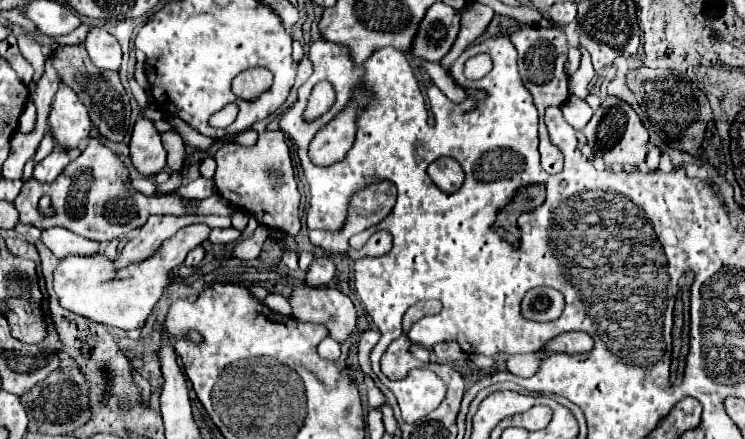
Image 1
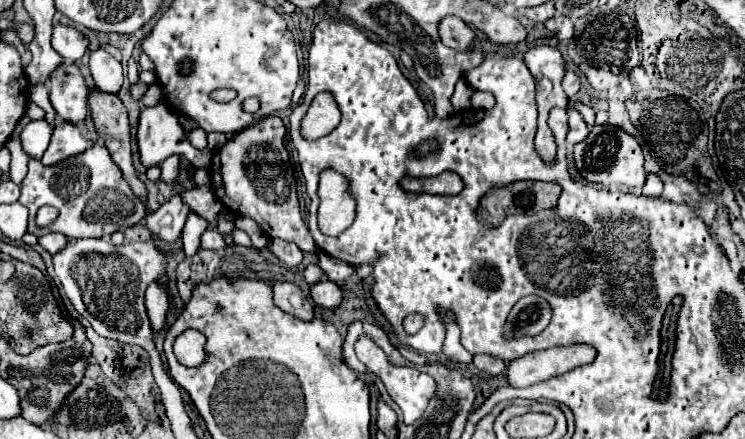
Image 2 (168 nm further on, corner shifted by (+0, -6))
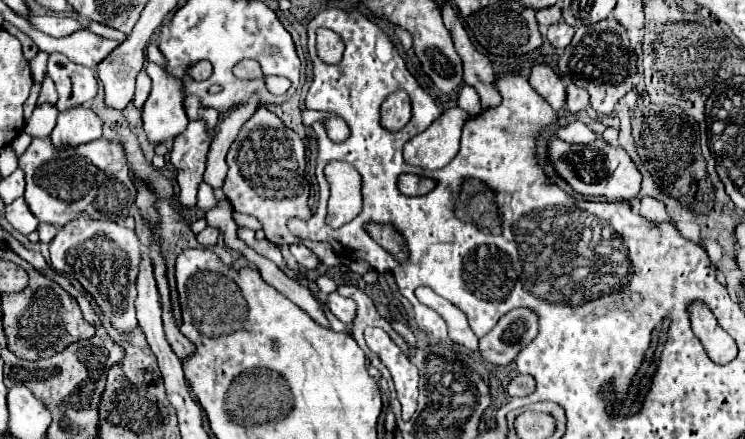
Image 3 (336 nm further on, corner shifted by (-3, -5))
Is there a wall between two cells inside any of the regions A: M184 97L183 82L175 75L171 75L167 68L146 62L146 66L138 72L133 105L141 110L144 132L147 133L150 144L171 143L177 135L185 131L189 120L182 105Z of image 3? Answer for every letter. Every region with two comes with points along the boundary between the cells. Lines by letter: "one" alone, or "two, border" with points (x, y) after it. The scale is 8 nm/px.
A: two, border (144, 67), (150, 80), (150, 90), (141, 110)

